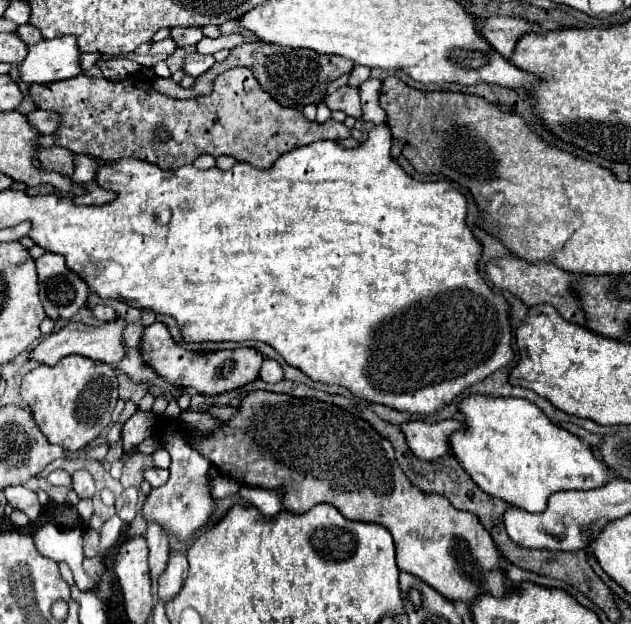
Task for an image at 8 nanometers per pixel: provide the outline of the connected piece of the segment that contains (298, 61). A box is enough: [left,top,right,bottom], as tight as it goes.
[153,40,353,110]

